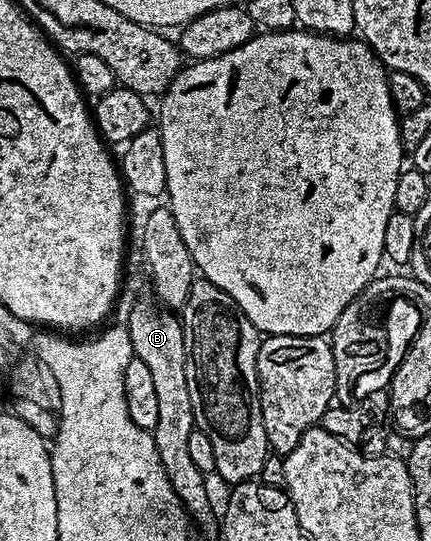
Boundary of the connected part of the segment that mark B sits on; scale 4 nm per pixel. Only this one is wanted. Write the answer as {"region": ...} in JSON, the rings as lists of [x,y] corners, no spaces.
{"region":[[[154,301],[139,302],[127,314],[125,325],[133,344],[135,357],[149,368],[154,389],[157,391],[157,424],[154,428],[155,449],[165,460],[170,454],[182,455],[189,444],[189,436],[195,429],[193,404],[189,400],[189,384],[185,384],[185,344],[183,324],[174,313],[159,314],[160,307]]]}

